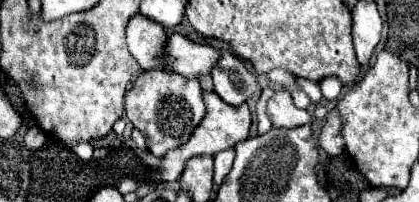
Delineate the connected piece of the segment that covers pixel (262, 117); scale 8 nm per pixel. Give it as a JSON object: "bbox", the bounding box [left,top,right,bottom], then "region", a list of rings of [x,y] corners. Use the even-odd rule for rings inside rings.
{"bbox":[256,99,272,133],"region":[[[260,99],[258,105],[256,105],[256,111],[258,111],[258,133],[266,133],[266,131],[272,129],[272,123],[268,121],[266,109],[262,109],[262,107],[266,107],[266,101],[264,99]]]}

